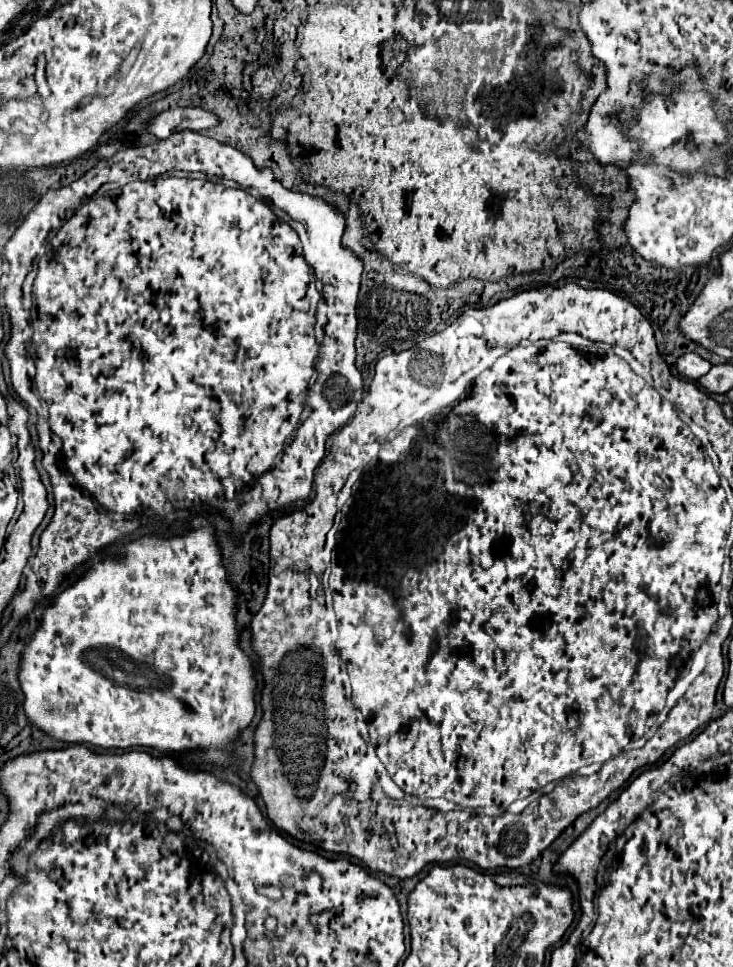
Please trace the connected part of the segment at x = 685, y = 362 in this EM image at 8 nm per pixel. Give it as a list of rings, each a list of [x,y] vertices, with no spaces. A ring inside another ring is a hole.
[[[683,354],[679,356],[677,360],[677,370],[679,374],[683,374],[685,378],[691,378],[691,380],[699,380],[703,374],[707,374],[711,370],[711,362],[701,358],[699,354]]]

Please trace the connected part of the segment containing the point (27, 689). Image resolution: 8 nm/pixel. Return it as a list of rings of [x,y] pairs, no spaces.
[[[203,518],[191,522],[193,530],[187,536],[179,538],[155,538],[145,536],[137,540],[137,546],[125,544],[123,560],[103,560],[95,564],[85,578],[77,580],[73,586],[63,590],[53,604],[45,610],[43,620],[31,642],[23,652],[23,666],[19,672],[21,688],[25,692],[25,714],[27,718],[47,732],[55,740],[63,742],[87,742],[91,746],[101,748],[131,748],[131,746],[145,746],[155,748],[161,752],[183,752],[183,750],[205,750],[199,762],[215,762],[225,764],[225,754],[233,750],[233,742],[237,734],[249,726],[255,714],[253,690],[255,678],[251,662],[243,656],[241,648],[237,646],[237,628],[235,628],[235,590],[225,582],[225,570],[221,568],[221,550],[215,540],[215,530]]]

